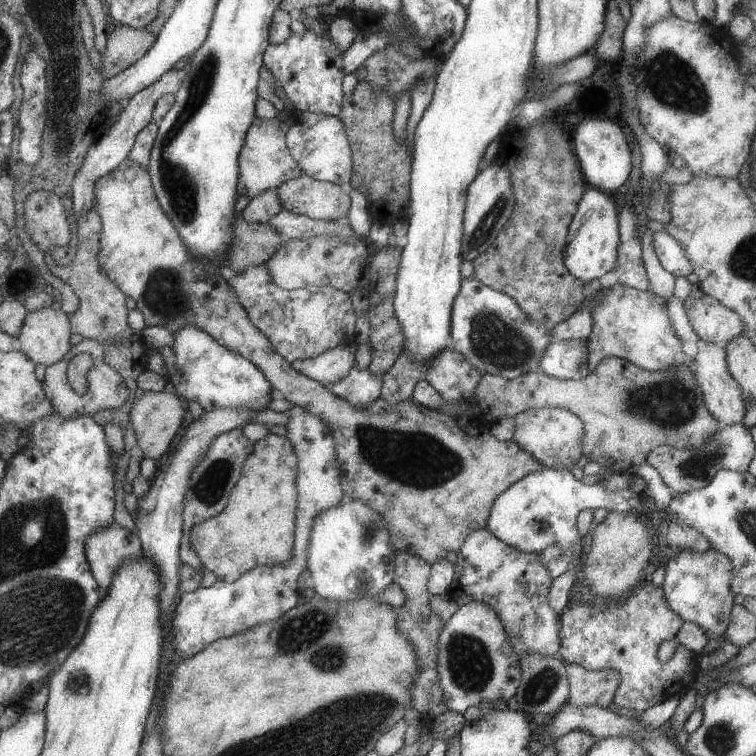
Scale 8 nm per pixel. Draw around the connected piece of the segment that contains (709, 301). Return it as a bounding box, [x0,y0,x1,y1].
[682,295,743,344]

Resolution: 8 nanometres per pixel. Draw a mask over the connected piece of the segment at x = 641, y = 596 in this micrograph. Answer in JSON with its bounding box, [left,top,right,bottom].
[558,583,699,713]

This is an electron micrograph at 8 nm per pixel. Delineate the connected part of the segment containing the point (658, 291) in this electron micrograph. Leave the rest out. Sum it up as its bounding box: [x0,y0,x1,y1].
[640,228,675,298]

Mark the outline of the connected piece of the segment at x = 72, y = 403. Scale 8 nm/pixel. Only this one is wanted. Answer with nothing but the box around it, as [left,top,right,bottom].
[42,340,128,418]

